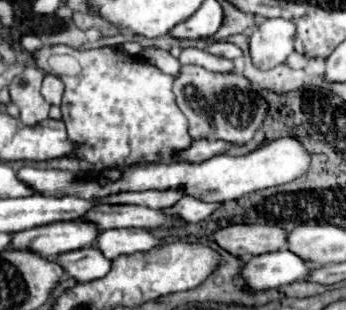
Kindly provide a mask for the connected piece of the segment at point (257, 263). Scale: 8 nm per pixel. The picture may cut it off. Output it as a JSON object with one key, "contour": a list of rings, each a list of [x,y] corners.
{"contour":[[[291,250],[253,256],[241,270],[245,286],[257,292],[305,280],[309,274],[311,274],[311,262],[295,256]]]}

